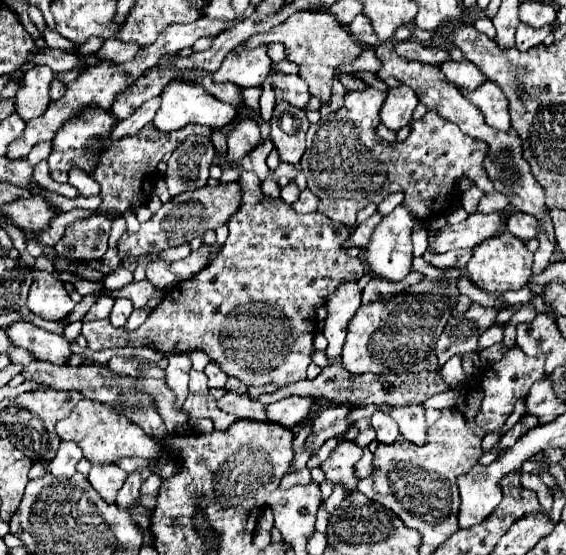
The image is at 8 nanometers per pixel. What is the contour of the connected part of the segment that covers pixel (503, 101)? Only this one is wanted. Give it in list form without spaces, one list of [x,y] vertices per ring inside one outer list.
[[[487,80],[485,84],[481,84],[479,88],[475,88],[471,94],[467,90],[461,90],[461,94],[471,100],[485,116],[487,124],[493,126],[495,130],[505,132],[511,126],[509,120],[509,110],[507,110],[507,98],[501,92],[499,84]]]

